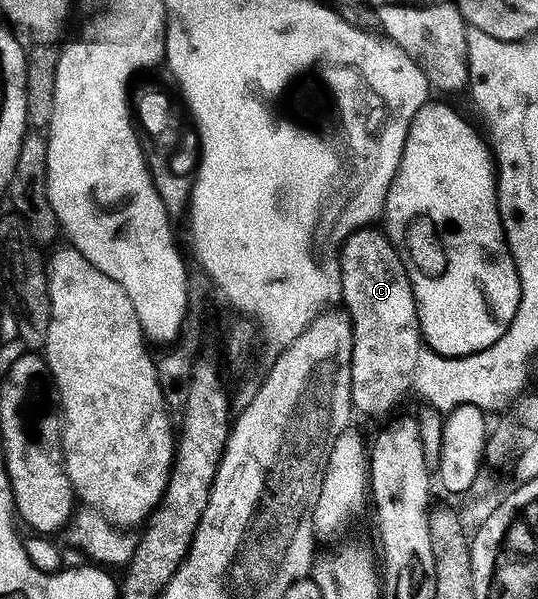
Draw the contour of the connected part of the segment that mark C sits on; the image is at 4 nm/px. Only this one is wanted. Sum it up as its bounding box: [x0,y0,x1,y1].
[340,228,422,416]

